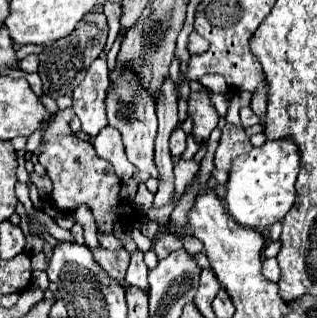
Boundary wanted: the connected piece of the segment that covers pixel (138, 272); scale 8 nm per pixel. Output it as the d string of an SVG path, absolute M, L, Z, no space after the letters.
M137 249L133 255L131 255L131 265L127 269L127 275L125 275L125 283L129 285L137 285L144 290L148 286L148 274L149 269L147 265L143 263L143 251Z

